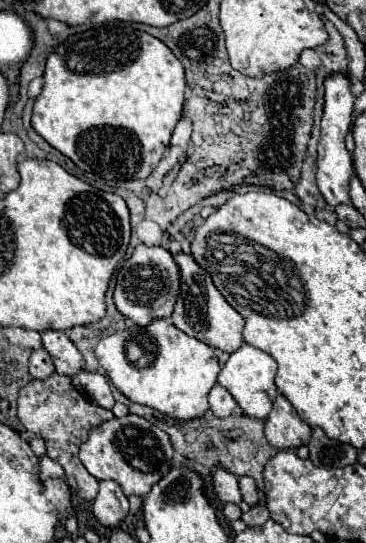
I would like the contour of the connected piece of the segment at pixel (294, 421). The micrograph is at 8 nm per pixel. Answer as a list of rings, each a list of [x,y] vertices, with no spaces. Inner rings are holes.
[[[277,396],[273,412],[265,420],[265,438],[273,448],[297,450],[311,438],[311,426],[303,422],[285,396]]]

